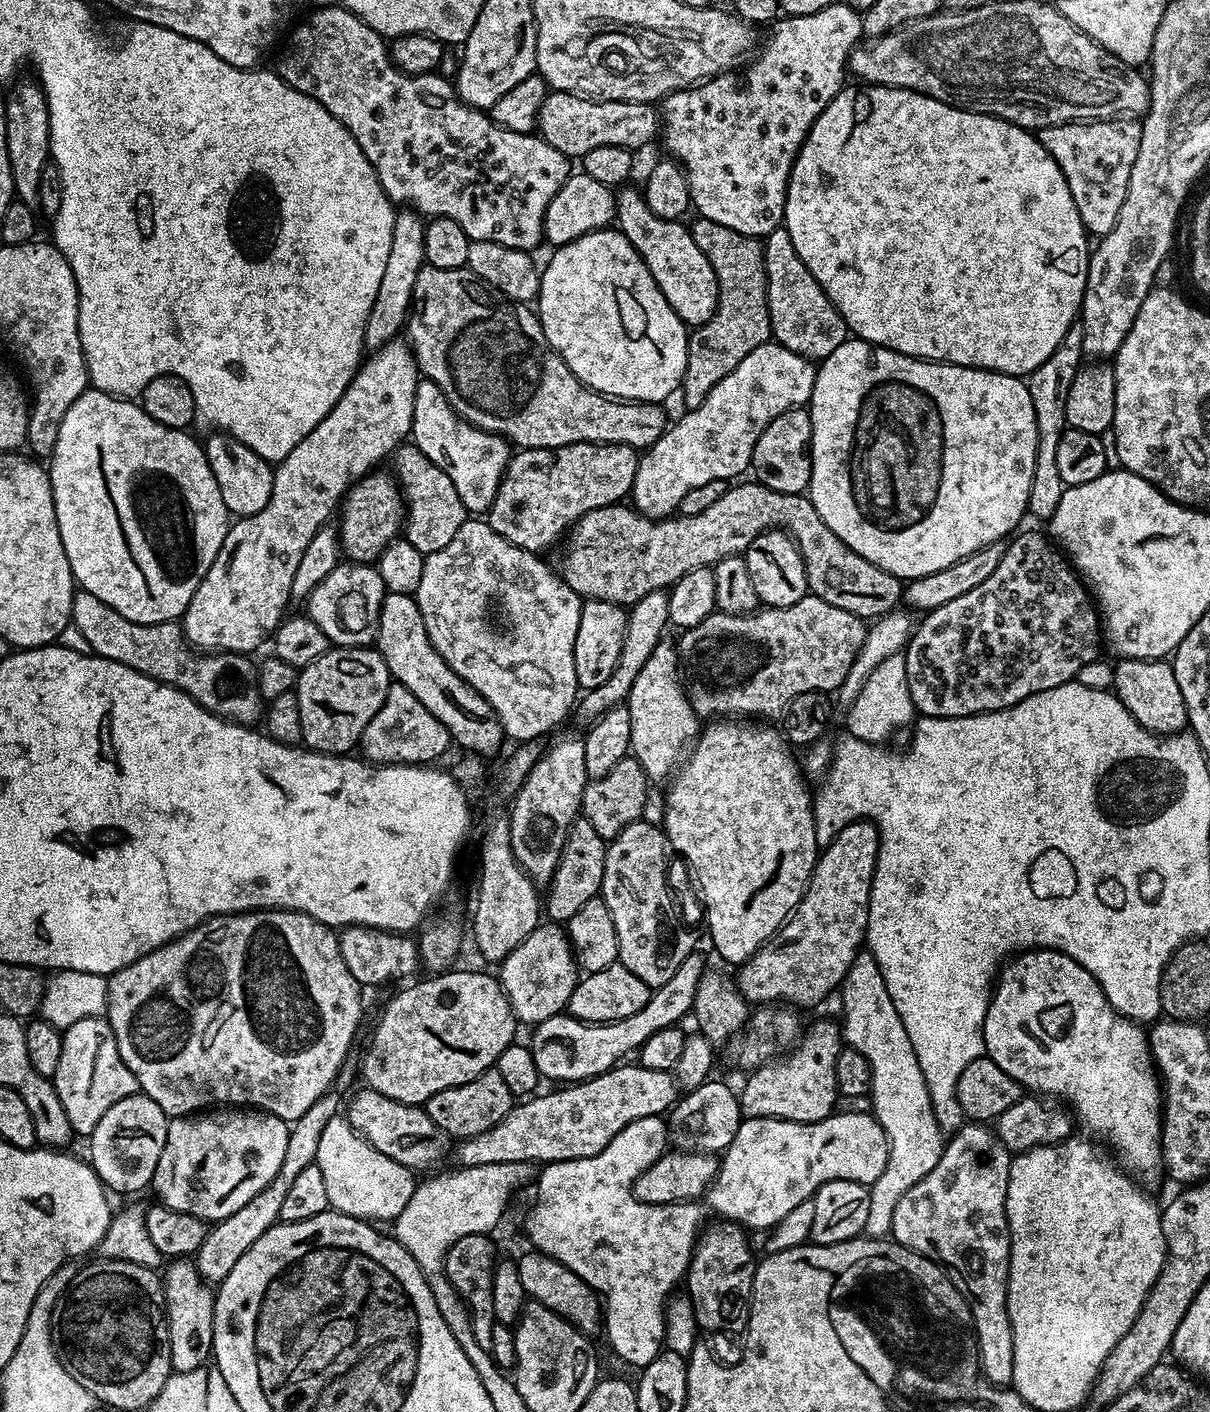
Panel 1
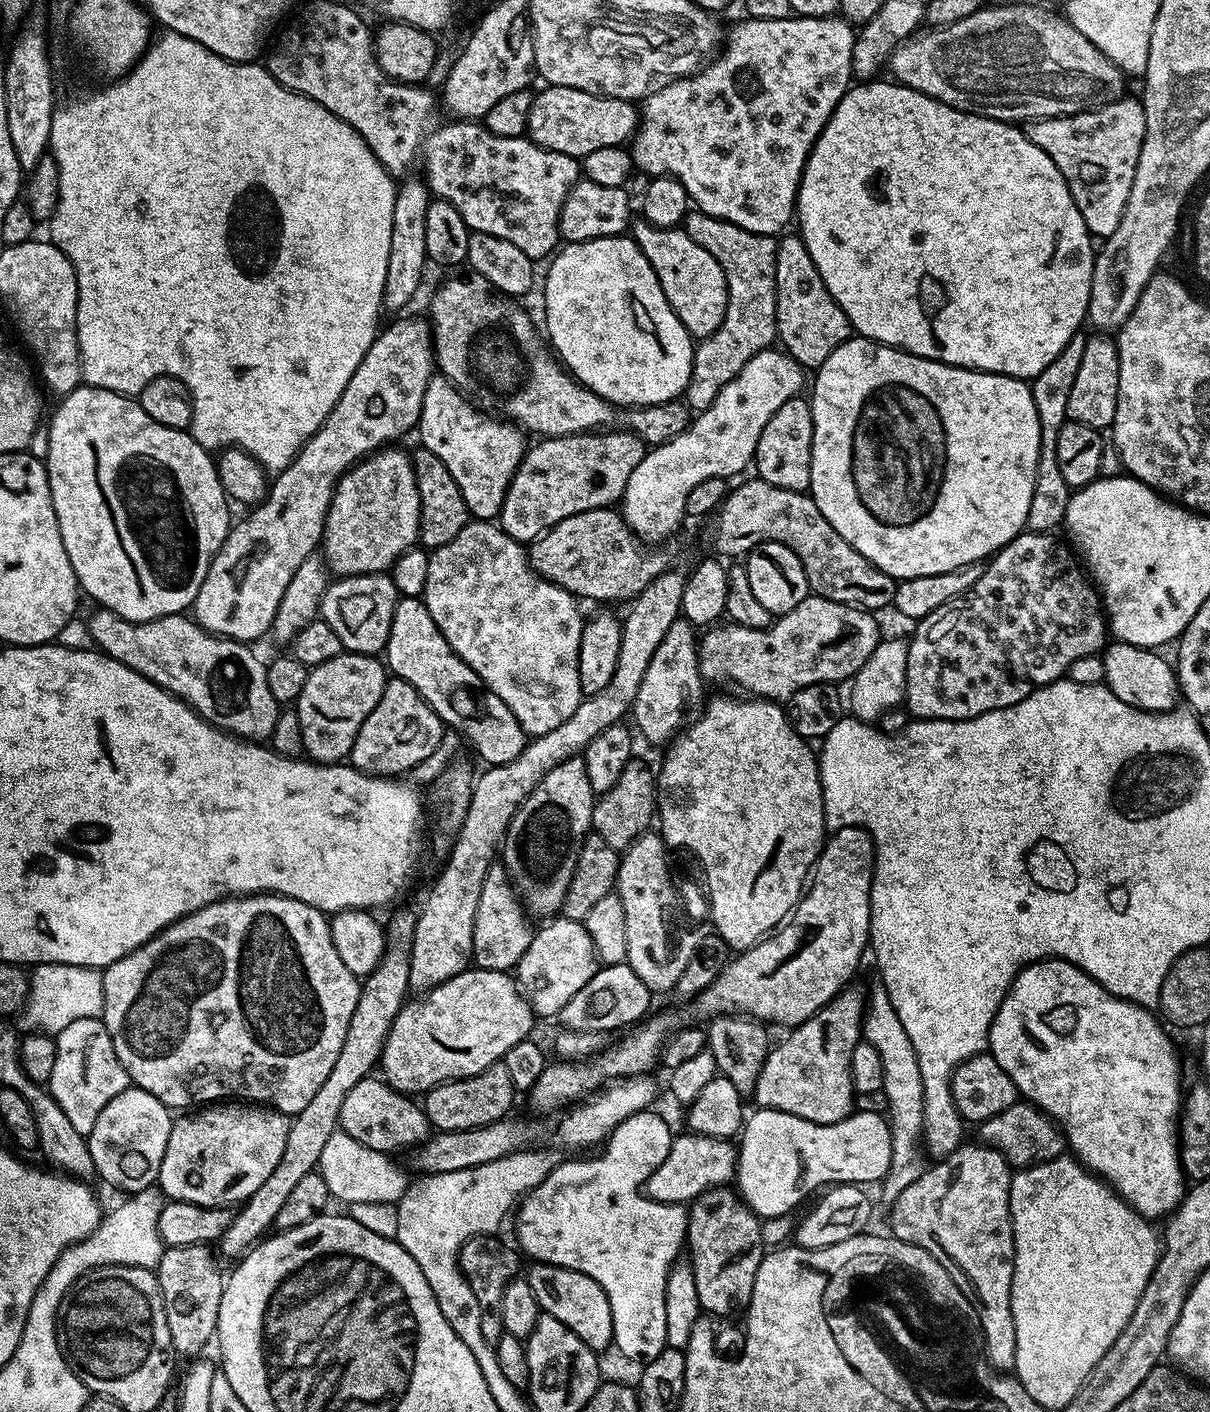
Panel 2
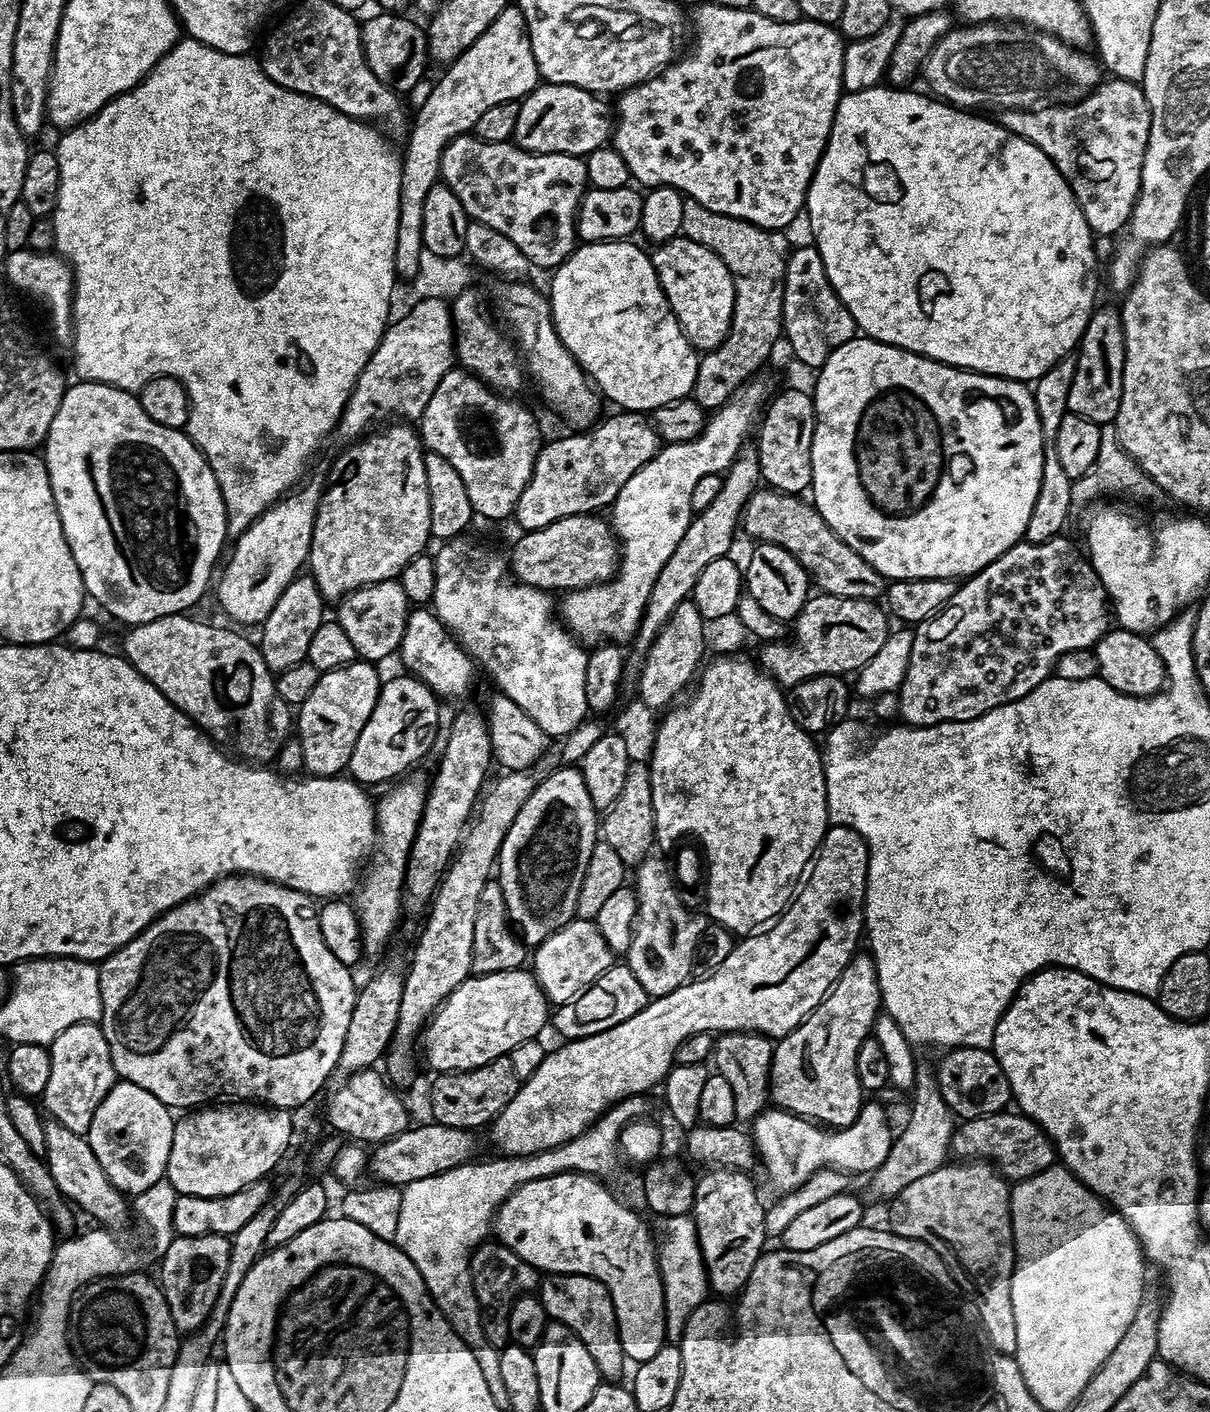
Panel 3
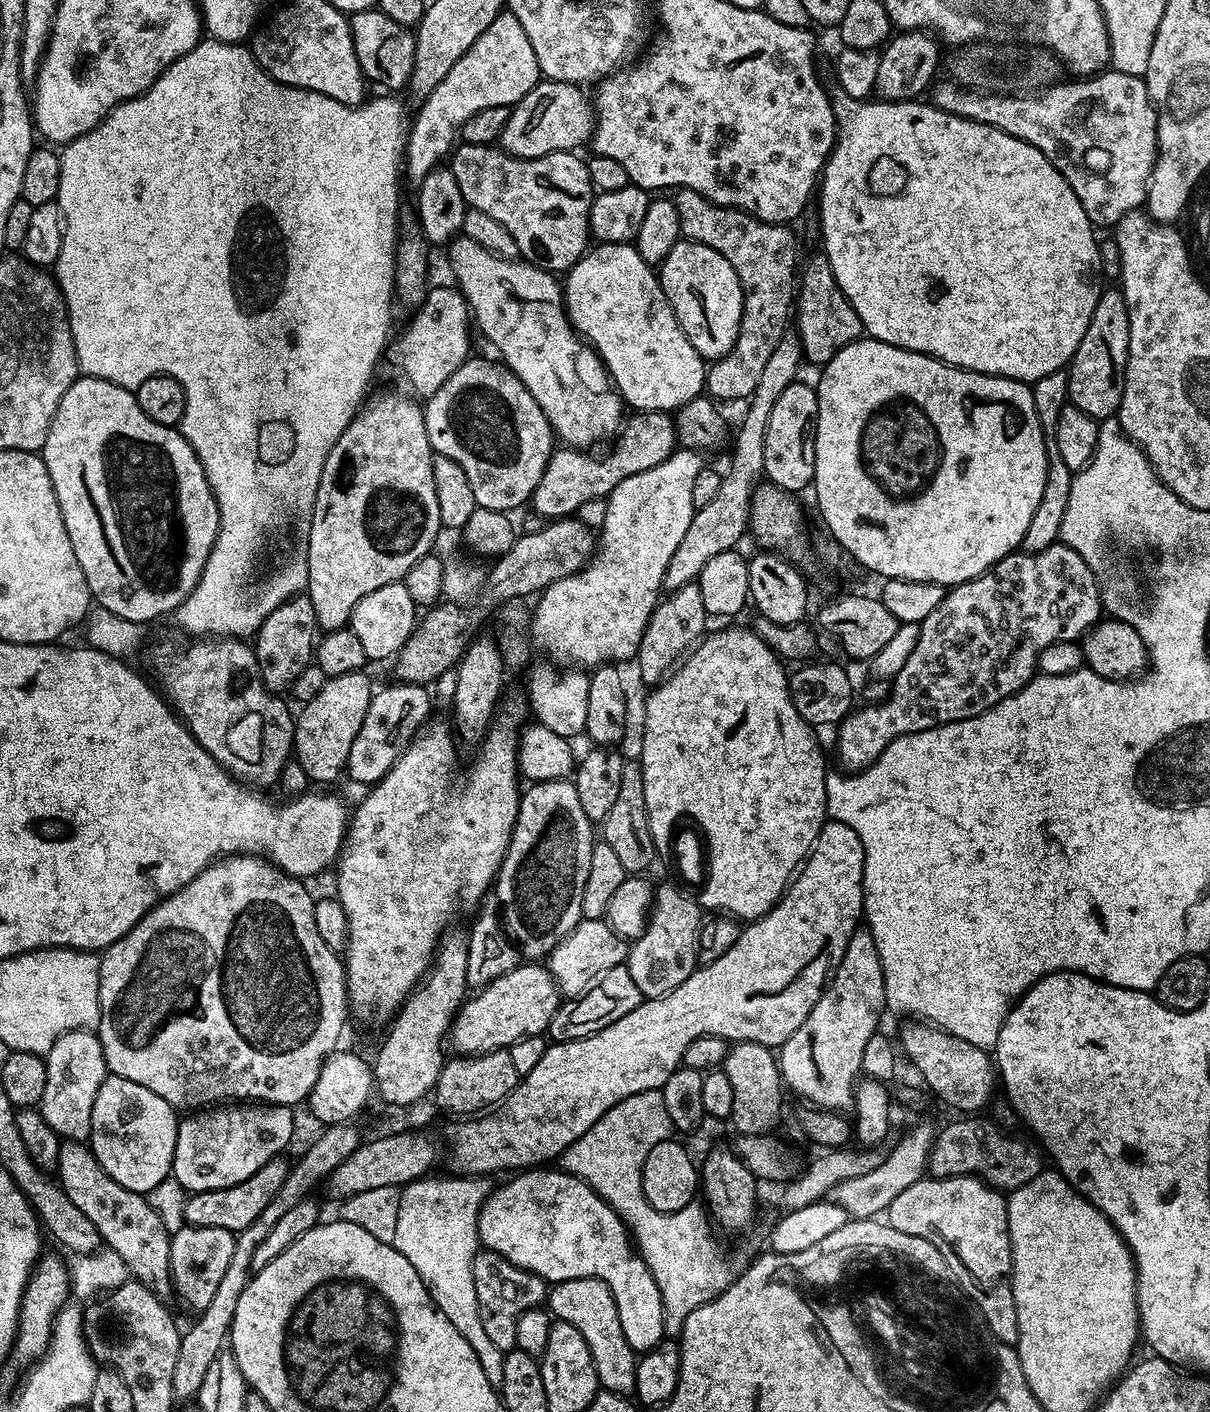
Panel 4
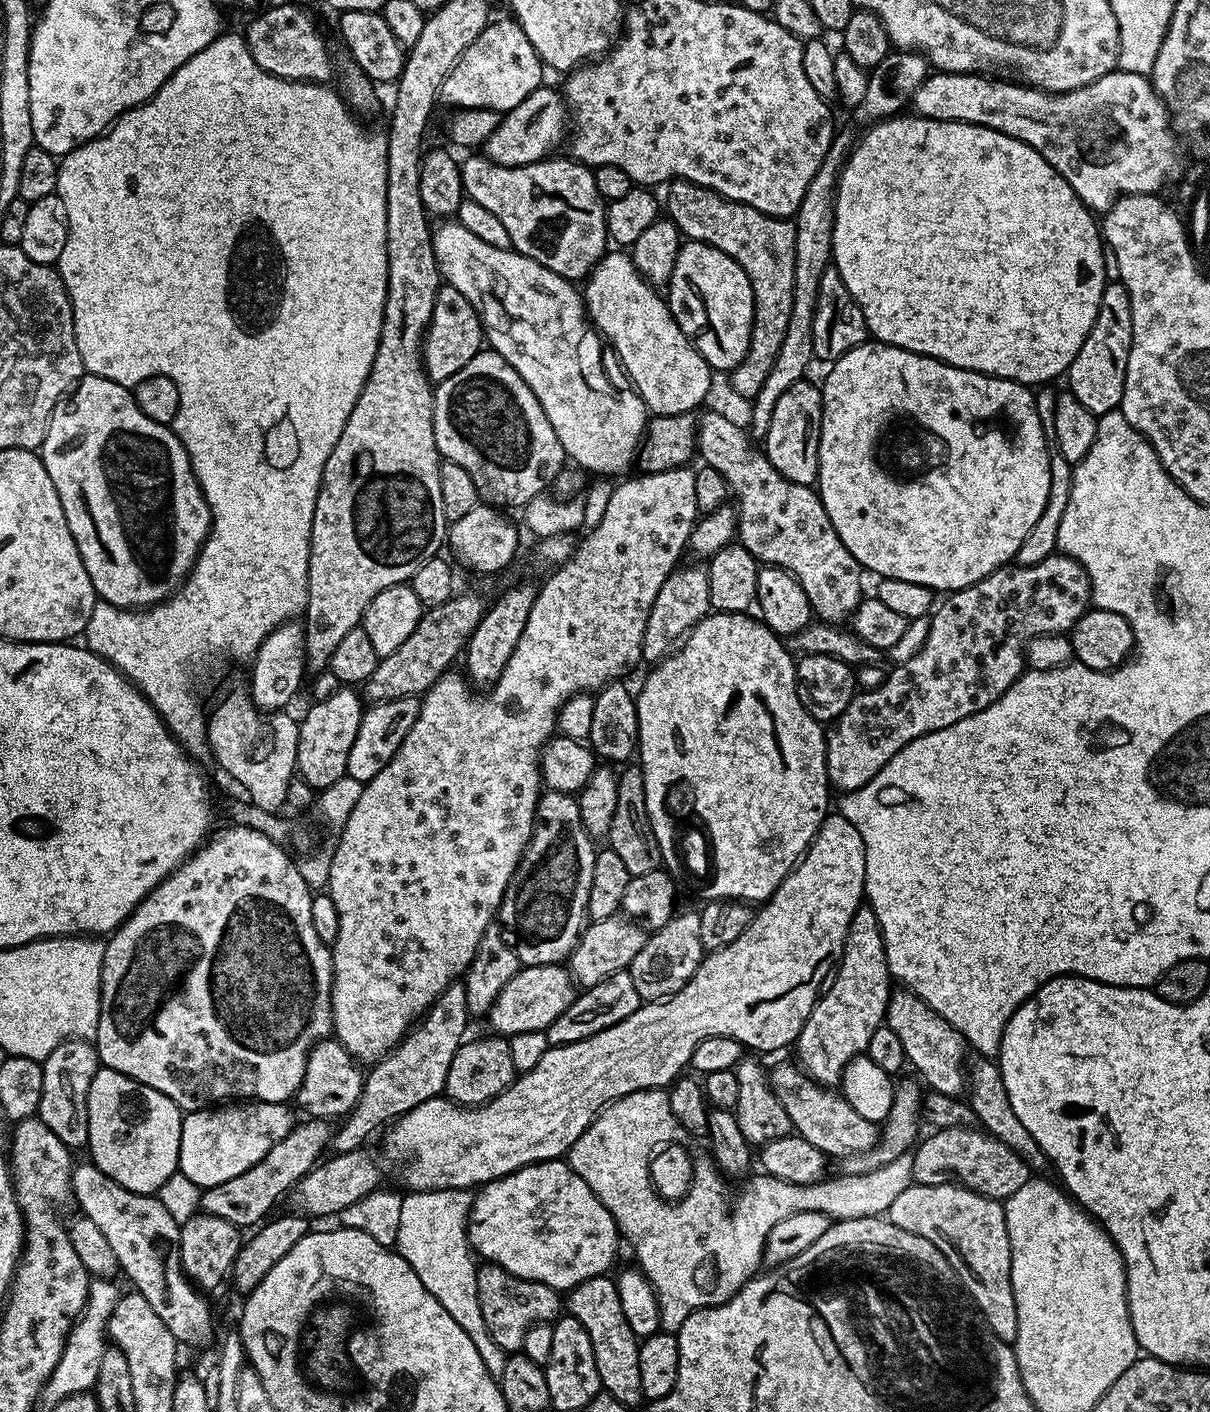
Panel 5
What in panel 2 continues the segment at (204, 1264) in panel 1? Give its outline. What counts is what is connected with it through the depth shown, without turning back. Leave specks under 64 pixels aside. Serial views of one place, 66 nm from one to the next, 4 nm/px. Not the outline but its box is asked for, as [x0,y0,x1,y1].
[218,908,416,1258]

